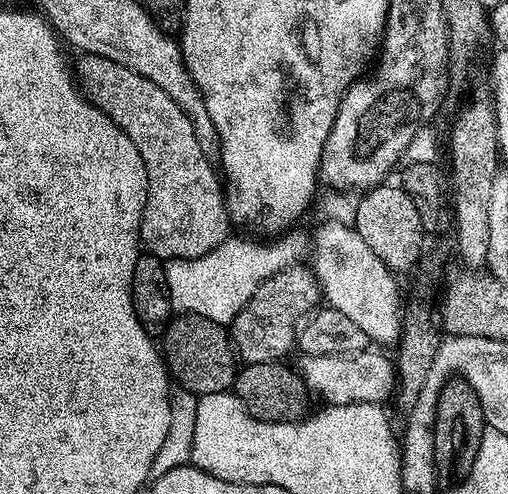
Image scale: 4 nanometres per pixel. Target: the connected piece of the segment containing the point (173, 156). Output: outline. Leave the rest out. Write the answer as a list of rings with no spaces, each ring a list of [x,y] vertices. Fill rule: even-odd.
[[[101,56],[98,71],[100,96],[96,107],[128,135],[138,146],[142,162],[146,162],[148,197],[140,223],[143,247],[165,262],[206,255],[229,238],[230,217],[225,185],[213,161],[202,154],[190,118],[150,78],[142,78],[142,74]]]

